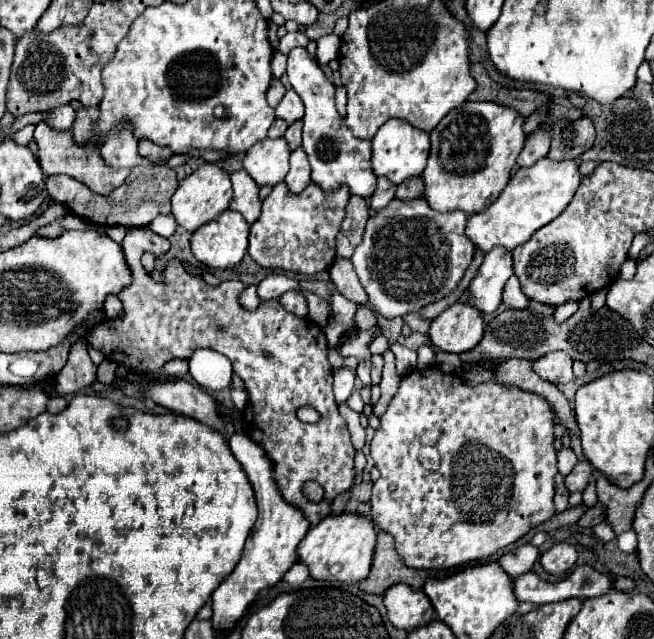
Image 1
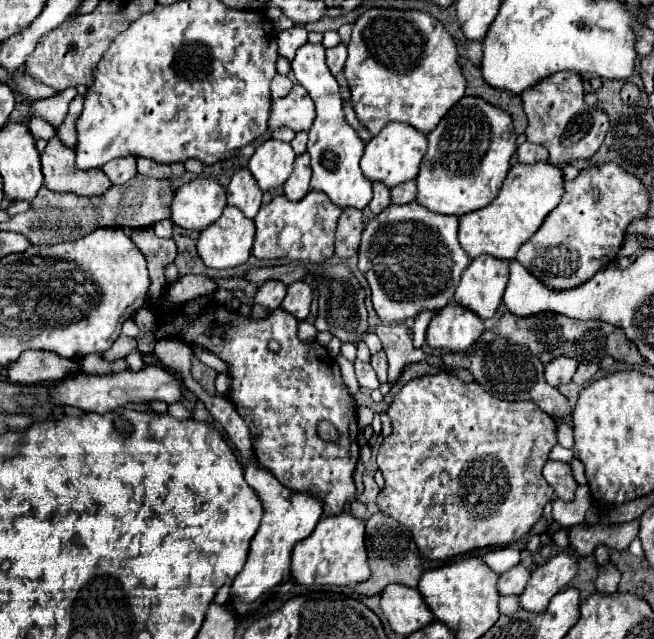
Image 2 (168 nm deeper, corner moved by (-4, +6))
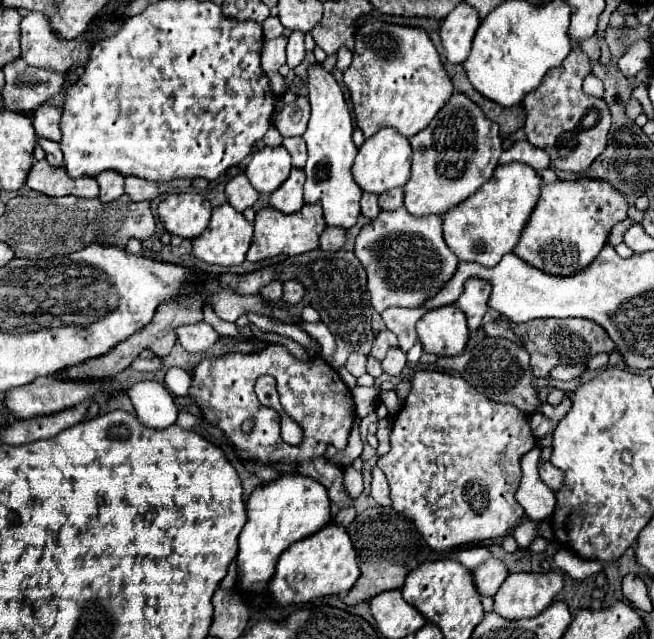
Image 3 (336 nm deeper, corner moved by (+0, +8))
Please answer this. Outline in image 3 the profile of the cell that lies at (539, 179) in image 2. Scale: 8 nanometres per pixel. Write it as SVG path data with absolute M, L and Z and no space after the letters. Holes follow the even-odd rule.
M504 164L494 170L486 186L480 186L478 194L470 194L464 202L450 208L444 220L444 240L452 254L462 262L478 262L482 266L494 266L506 252L516 246L522 228L526 226L534 204L540 198L542 178L528 166Z

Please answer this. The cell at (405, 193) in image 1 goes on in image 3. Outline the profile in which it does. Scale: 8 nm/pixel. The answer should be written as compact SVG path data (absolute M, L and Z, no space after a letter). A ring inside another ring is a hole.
M392 188L384 194L380 194L380 210L394 210L394 208L400 208L402 206L402 198L404 198L404 190L402 188Z

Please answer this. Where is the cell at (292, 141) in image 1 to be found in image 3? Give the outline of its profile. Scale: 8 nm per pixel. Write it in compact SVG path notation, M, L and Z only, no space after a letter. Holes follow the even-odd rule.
M284 138L282 146L292 156L292 168L304 168L304 164L306 164L306 142L304 142L304 138Z

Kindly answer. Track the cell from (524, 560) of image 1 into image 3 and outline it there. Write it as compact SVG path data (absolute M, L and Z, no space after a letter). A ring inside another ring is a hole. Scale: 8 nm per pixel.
M466 548L466 550L460 550L456 556L454 556L462 566L466 566L468 570L474 570L474 566L480 566L486 558L490 558L490 552L488 548Z

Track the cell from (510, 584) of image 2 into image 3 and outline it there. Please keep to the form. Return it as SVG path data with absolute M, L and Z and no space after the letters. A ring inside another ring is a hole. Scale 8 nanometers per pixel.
M488 558L484 564L472 570L474 586L482 596L494 596L498 586L506 580L506 576L508 576L508 568L496 558Z

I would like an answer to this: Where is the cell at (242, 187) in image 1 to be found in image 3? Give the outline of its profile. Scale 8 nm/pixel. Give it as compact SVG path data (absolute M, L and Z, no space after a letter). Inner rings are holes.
M238 174L226 184L226 198L238 212L244 212L258 200L258 192L252 188L250 180L244 174Z

